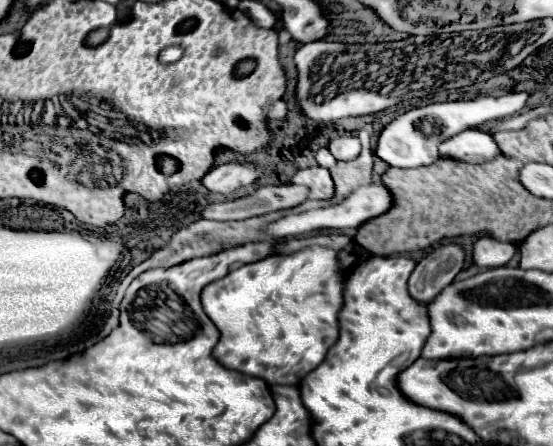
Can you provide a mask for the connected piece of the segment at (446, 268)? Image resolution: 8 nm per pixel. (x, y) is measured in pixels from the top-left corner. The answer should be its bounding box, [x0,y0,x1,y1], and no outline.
[408,244,464,302]

